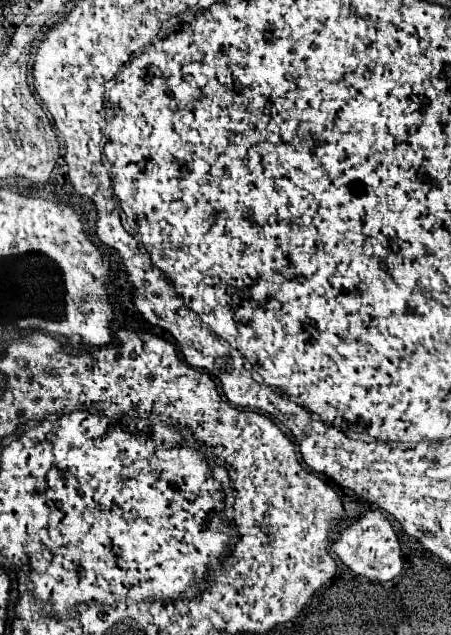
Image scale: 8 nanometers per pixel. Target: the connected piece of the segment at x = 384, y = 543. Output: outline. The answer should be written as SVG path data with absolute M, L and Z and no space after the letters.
M367 509L357 521L353 521L349 527L345 527L333 541L331 549L353 573L363 575L371 581L391 581L403 569L397 533L393 531L393 525L387 519L387 515L379 509Z

